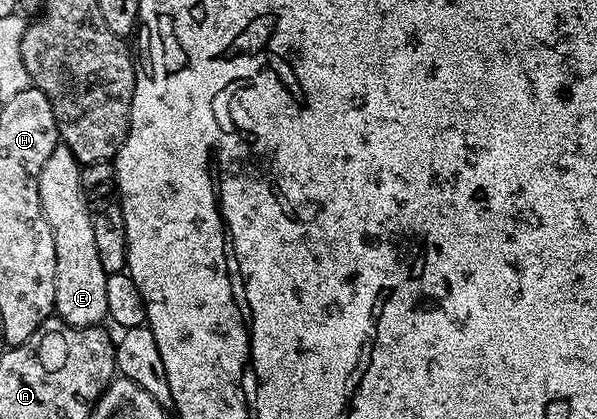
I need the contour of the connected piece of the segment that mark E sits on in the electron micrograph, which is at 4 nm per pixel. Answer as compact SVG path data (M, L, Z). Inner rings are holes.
M60 144L55 153L45 159L45 167L41 167L39 176L39 198L45 219L53 231L57 271L55 272L55 313L64 325L72 327L95 327L99 320L108 316L106 305L107 272L101 267L101 259L97 255L97 242L93 239L93 213L87 210L88 198L83 192L81 183L81 166L66 145Z

